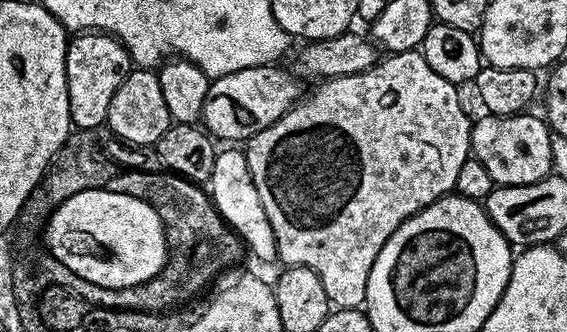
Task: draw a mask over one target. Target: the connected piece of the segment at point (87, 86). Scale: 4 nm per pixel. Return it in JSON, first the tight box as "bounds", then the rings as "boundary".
{"bounds":[66,30,133,129],"boundary":[[[89,30],[69,39],[66,50],[66,86],[70,94],[70,118],[77,129],[103,129],[107,125],[110,102],[133,68],[132,59],[120,41],[106,32]]]}

